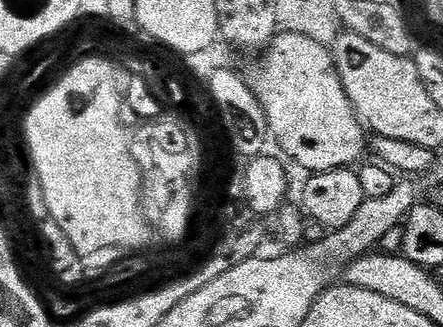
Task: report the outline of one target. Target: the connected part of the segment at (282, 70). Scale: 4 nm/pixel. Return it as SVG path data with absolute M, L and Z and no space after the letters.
M283 32L276 35L259 58L260 67L254 68L252 75L250 74L250 86L266 113L268 133L274 143L306 173L316 174L353 166L352 163L356 162L364 151L366 153L366 128L352 108L350 97L346 97L346 89L338 77L331 50L308 36Z

